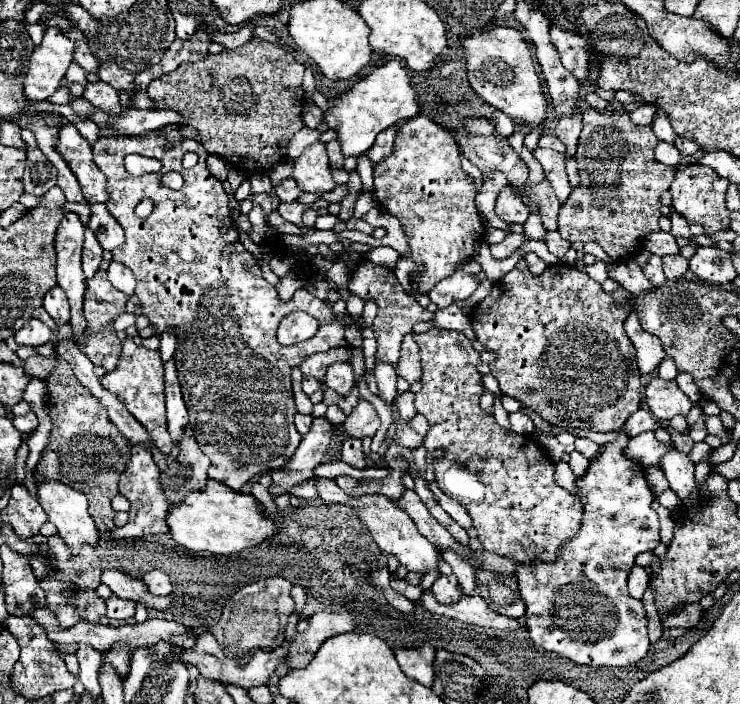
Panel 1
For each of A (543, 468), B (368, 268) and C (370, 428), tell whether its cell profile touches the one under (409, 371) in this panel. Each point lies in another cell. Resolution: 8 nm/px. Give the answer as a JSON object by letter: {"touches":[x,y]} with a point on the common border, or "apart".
{"A":{"touches":[419,355]},"B":{"touches":[400,346]},"C":"apart"}

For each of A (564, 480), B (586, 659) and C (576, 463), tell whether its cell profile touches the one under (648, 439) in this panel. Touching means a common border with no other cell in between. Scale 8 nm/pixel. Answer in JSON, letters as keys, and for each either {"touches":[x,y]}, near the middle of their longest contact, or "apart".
{"A":"apart","B":{"touches":[631,459]},"C":"apart"}

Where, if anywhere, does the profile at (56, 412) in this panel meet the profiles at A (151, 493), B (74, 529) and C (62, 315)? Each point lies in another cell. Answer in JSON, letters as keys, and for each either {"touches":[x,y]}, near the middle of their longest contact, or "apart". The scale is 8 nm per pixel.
{"A":{"touches":[125,468]},"B":{"touches":[81,493]},"C":"apart"}

